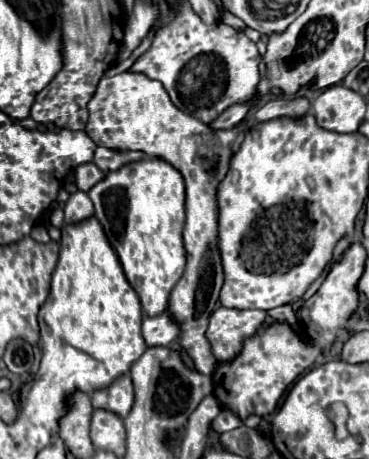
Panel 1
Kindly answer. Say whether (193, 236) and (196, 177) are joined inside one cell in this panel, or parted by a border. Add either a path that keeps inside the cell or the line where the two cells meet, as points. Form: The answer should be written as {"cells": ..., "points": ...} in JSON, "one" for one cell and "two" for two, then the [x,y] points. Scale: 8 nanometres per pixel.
{"cells":"one","points":[[192,206]]}

